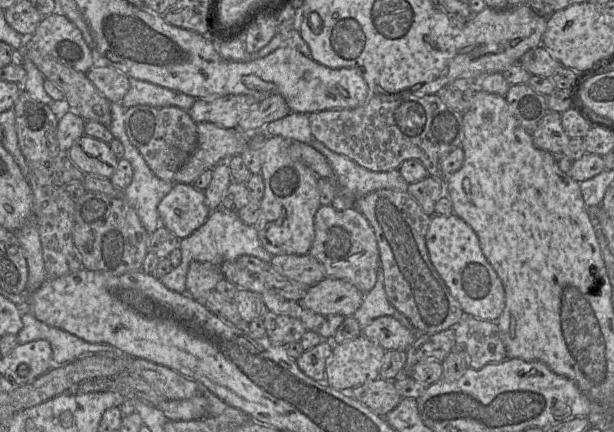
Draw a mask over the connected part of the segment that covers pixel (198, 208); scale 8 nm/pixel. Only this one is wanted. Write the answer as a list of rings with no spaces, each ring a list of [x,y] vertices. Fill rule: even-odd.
[[[179,182],[173,184],[172,190],[160,201],[157,210],[160,224],[179,239],[190,236],[204,224],[211,213],[204,191],[196,189],[192,184]]]

